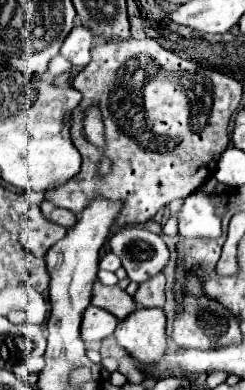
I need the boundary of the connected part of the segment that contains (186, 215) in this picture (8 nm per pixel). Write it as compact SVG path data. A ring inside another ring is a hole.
M198 190L184 198L178 220L180 238L218 238L220 236L220 218L210 202L210 194Z

